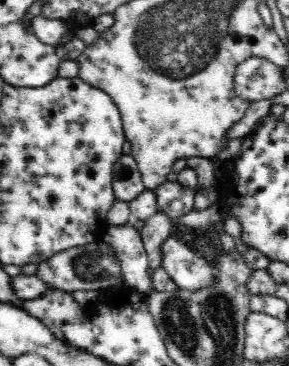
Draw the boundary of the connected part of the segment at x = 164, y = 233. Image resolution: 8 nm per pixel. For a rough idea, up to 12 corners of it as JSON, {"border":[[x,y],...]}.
{"border":[[165,212],[144,221],[140,230],[151,270],[163,265],[162,243],[173,224]]}

